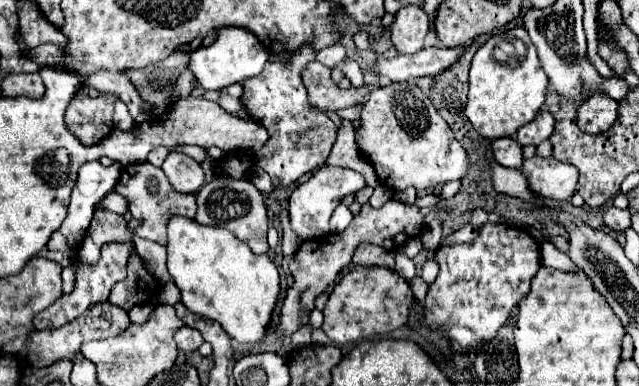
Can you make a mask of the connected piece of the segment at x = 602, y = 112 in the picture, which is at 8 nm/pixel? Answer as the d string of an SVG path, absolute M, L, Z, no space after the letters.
M592 96L580 108L576 116L576 126L586 134L606 132L616 122L618 102L608 96Z

